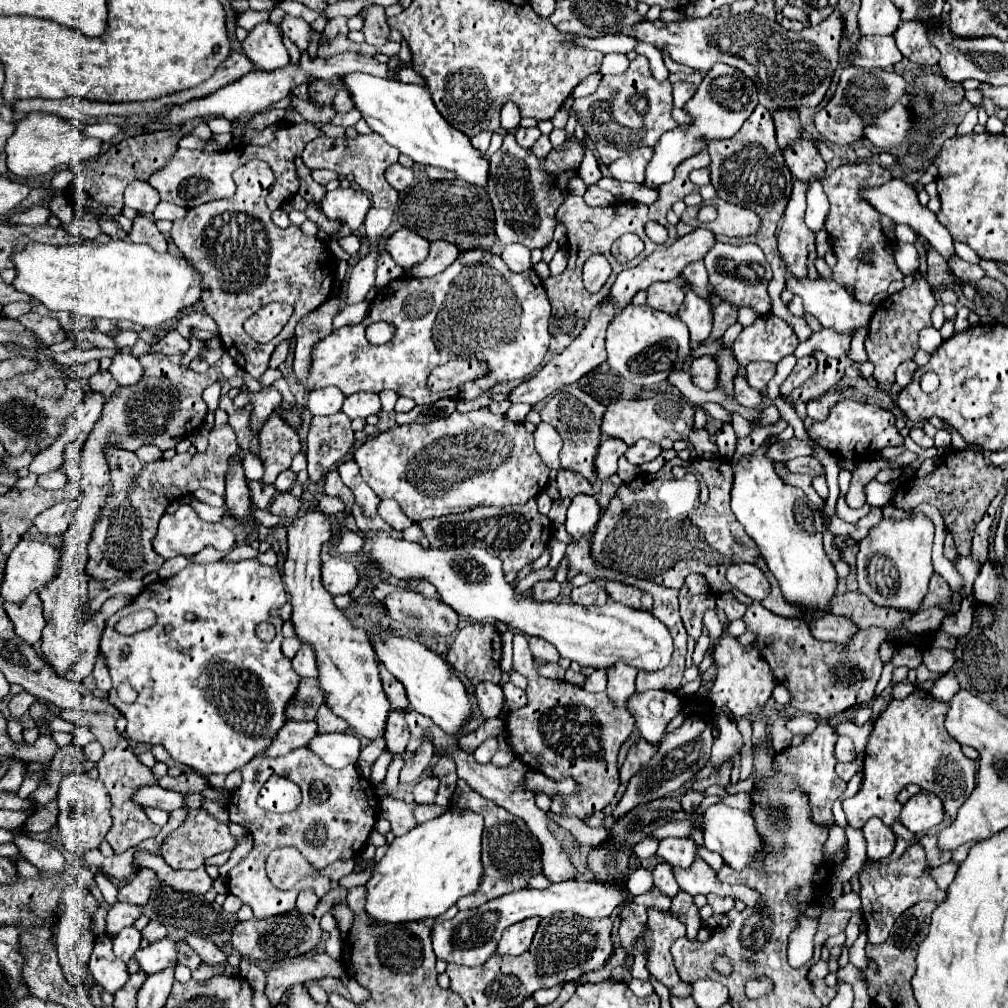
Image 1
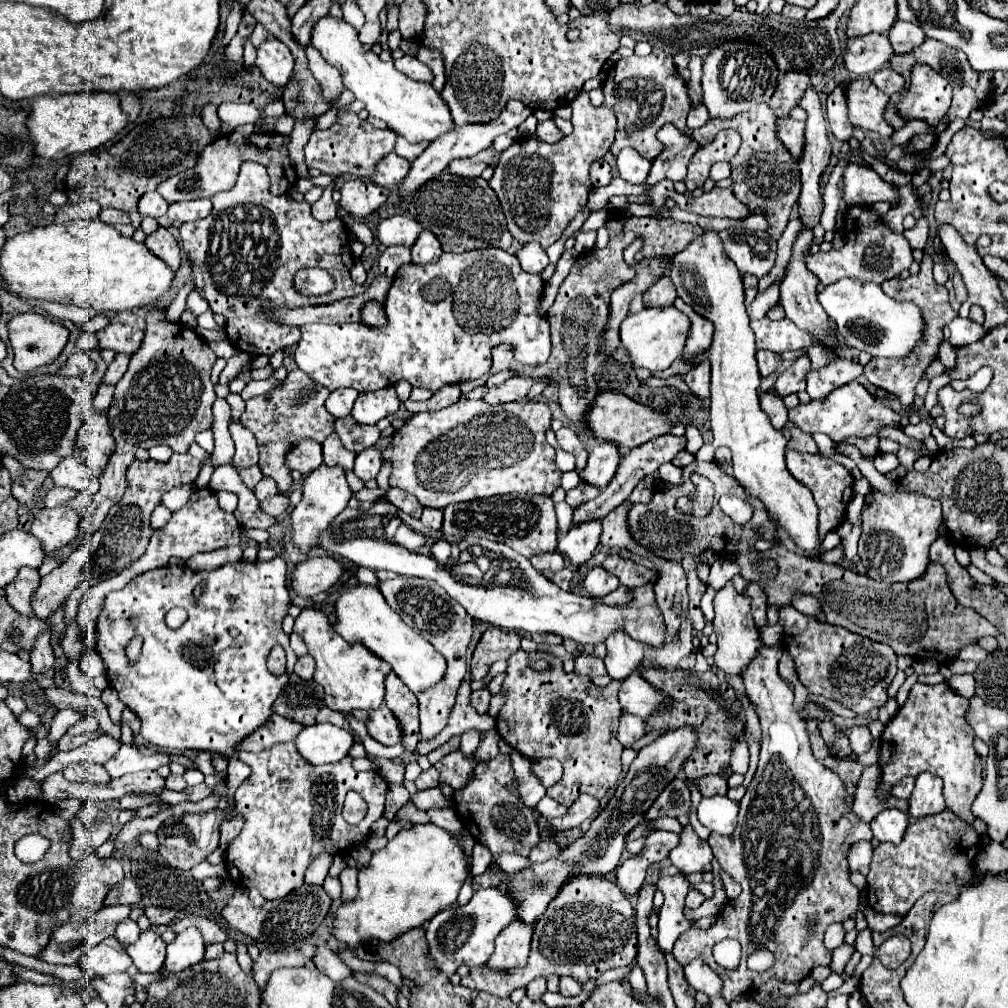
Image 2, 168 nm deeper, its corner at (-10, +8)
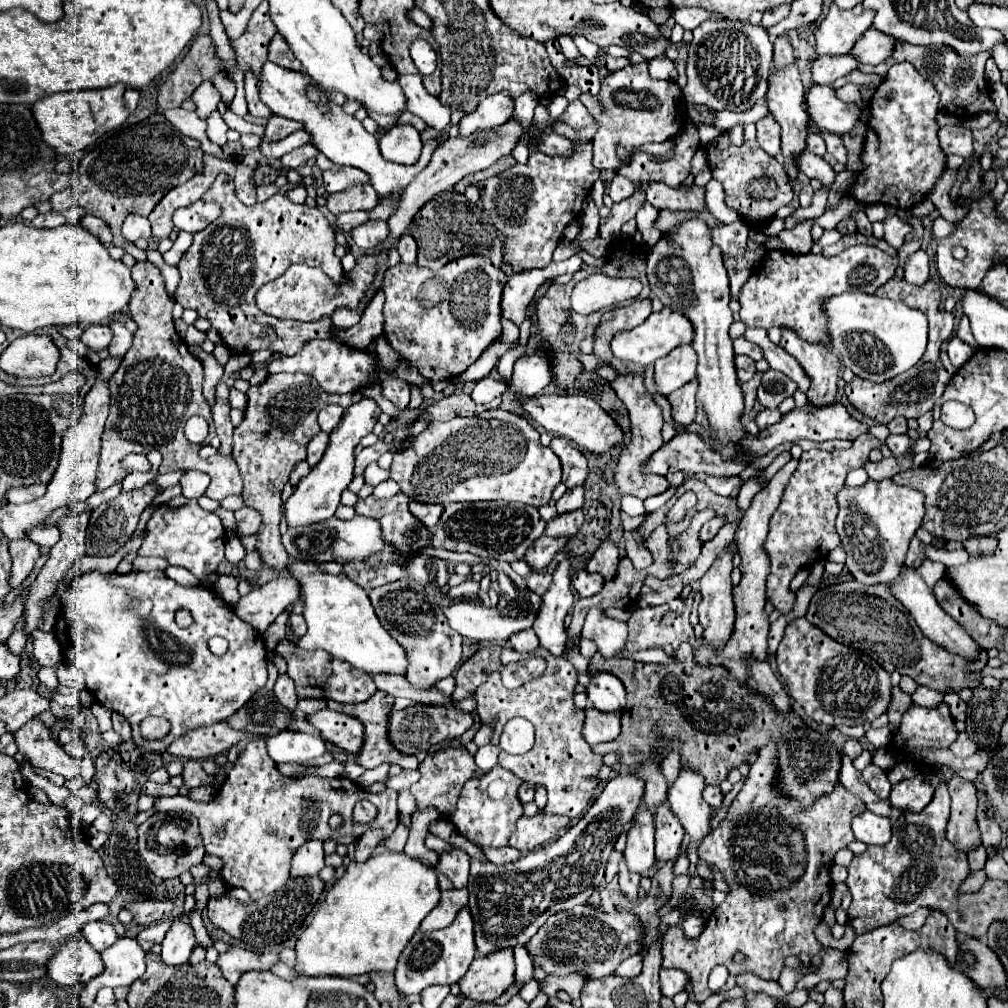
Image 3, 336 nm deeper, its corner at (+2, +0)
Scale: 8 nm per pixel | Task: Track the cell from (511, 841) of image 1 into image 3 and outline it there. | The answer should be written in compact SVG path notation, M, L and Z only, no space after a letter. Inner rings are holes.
M496 766L482 778L470 778L456 804L456 812L450 816L450 822L456 826L456 830L468 838L476 846L490 846L490 848L502 848L508 846L508 840L512 832L516 830L516 822L522 818L522 804L518 802L516 790L522 784L510 770Z

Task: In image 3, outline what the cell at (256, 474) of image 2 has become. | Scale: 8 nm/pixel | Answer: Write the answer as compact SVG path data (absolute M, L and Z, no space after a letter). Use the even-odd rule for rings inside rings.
M148 260L136 262L132 268L132 278L136 282L138 292L134 292L134 296L128 304L128 316L138 324L138 330L134 332L130 350L122 358L120 368L116 370L116 374L110 378L110 384L108 384L108 388L110 388L110 416L106 420L106 428L102 434L102 460L100 460L100 466L96 472L96 492L110 488L114 482L124 478L126 472L120 466L120 460L124 454L128 454L128 452L148 454L150 450L160 450L164 460L168 462L168 464L164 464L164 460L162 460L160 470L158 470L160 474L174 472L174 470L202 470L212 478L210 488L206 490L208 498L224 500L230 494L242 494L242 478L238 476L238 466L204 464L204 460L198 456L198 450L202 448L202 444L192 444L184 436L184 426L186 426L188 418L192 418L196 414L204 416L210 424L210 434L206 440L212 440L216 436L216 432L214 432L214 424L212 424L210 406L206 404L206 400L202 396L202 374L204 374L202 362L188 350L186 342L182 340L182 336L174 328L174 318L172 318L174 302L166 294L166 282L164 282L160 268L156 268Z

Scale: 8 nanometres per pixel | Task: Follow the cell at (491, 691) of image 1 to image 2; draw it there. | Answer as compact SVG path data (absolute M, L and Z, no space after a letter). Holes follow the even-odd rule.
M480 690L480 692L472 692L470 694L470 704L478 714L486 714L488 704L490 704L490 692L488 690Z

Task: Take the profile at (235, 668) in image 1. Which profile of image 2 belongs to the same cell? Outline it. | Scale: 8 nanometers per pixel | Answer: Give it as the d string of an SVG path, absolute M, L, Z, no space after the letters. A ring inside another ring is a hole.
M276 556L270 562L254 564L240 560L212 572L196 572L188 566L164 566L144 572L122 590L106 594L102 610L94 622L98 634L96 652L106 664L110 688L114 688L118 698L140 718L140 734L146 742L170 752L208 750L222 756L236 756L236 744L268 720L272 714L272 702L288 684L288 674L296 664L288 636L282 632L282 618L292 604L286 580L286 562ZM198 584L204 586L200 604L196 604L192 596ZM176 606L188 612L188 620L180 628L172 630L166 626L164 616ZM230 628L240 630L238 638L230 636ZM134 636L142 636L144 642L138 660L130 664L126 658L126 646ZM274 646L282 646L284 652L288 652L288 672L282 676L270 674L266 668L268 654Z

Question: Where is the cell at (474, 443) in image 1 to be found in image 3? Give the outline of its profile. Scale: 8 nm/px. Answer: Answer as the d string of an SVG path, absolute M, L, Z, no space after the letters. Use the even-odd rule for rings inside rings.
M486 410L478 416L454 416L448 422L434 422L418 436L404 438L406 444L396 450L390 478L400 486L402 494L422 504L450 504L450 502L478 502L478 500L506 500L544 506L552 498L552 490L560 484L558 456L540 444L538 430L522 416L506 410Z

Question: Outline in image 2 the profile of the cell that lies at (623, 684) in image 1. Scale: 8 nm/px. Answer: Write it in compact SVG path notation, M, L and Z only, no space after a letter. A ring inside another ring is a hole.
M614 632L614 636L608 636L606 640L606 672L614 680L624 680L632 672L636 672L636 666L640 666L644 656L644 646L638 644L632 636L626 636L626 632Z

